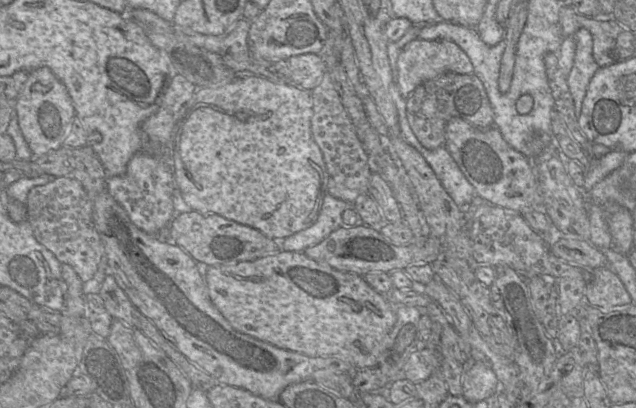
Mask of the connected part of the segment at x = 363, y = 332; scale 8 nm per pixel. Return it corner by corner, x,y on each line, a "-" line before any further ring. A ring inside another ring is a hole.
280,251
276,254
259,258
253,261
244,261
235,264
209,266
205,268
205,282
207,284
212,303
231,324
231,326
246,335
272,344
278,348
298,352
309,357
337,357
348,362
353,370
377,367
378,357
382,351
382,343
396,323
395,307
392,306
383,294
375,291
364,280
363,276
342,272
329,266
327,263
315,261
303,252

